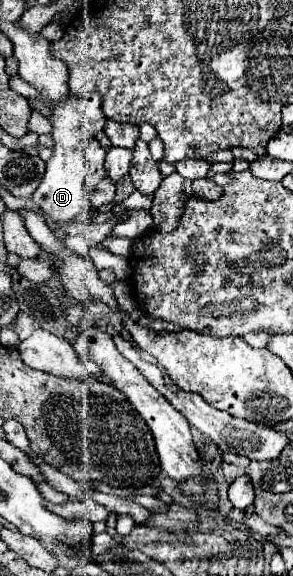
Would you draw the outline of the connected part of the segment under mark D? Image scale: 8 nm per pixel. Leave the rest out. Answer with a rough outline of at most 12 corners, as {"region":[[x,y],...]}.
{"region":[[101,96],[55,104],[55,142],[33,194],[55,224],[89,208],[85,142],[105,126]]}

